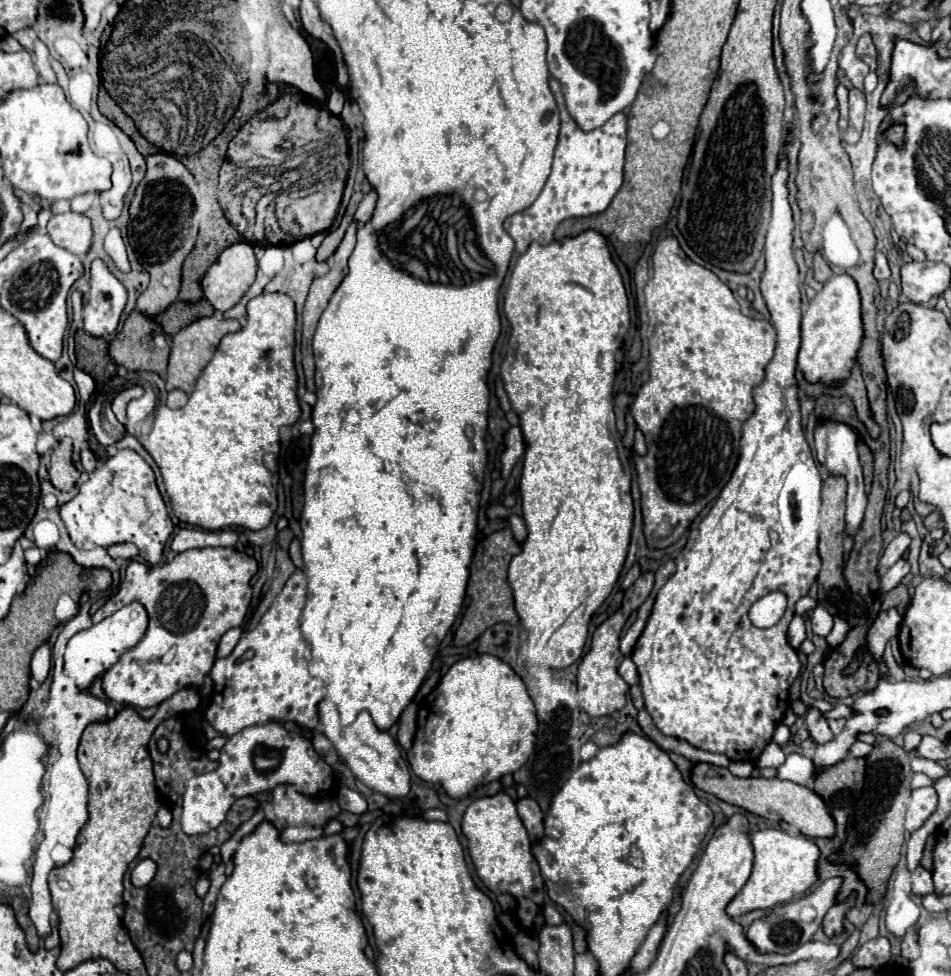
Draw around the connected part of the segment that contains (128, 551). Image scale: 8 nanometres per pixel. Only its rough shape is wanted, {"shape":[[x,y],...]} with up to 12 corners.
{"shape":[[134,543],[110,545],[112,559],[136,559],[138,547]]}

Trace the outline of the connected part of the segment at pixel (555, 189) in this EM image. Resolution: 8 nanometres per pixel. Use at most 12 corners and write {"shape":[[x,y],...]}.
{"shape":[[562,117],[542,193],[504,221],[518,253],[568,217],[602,213],[622,185],[628,117],[582,131]]}

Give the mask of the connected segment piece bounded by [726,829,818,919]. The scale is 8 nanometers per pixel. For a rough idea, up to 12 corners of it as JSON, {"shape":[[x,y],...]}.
{"shape":[[782,829],[752,835],[754,869],[736,919],[804,895],[818,847]]}

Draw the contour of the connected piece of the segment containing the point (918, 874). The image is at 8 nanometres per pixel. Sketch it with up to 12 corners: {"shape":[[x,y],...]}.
{"shape":[[918,865],[912,873],[912,893],[934,891],[932,873]]}

